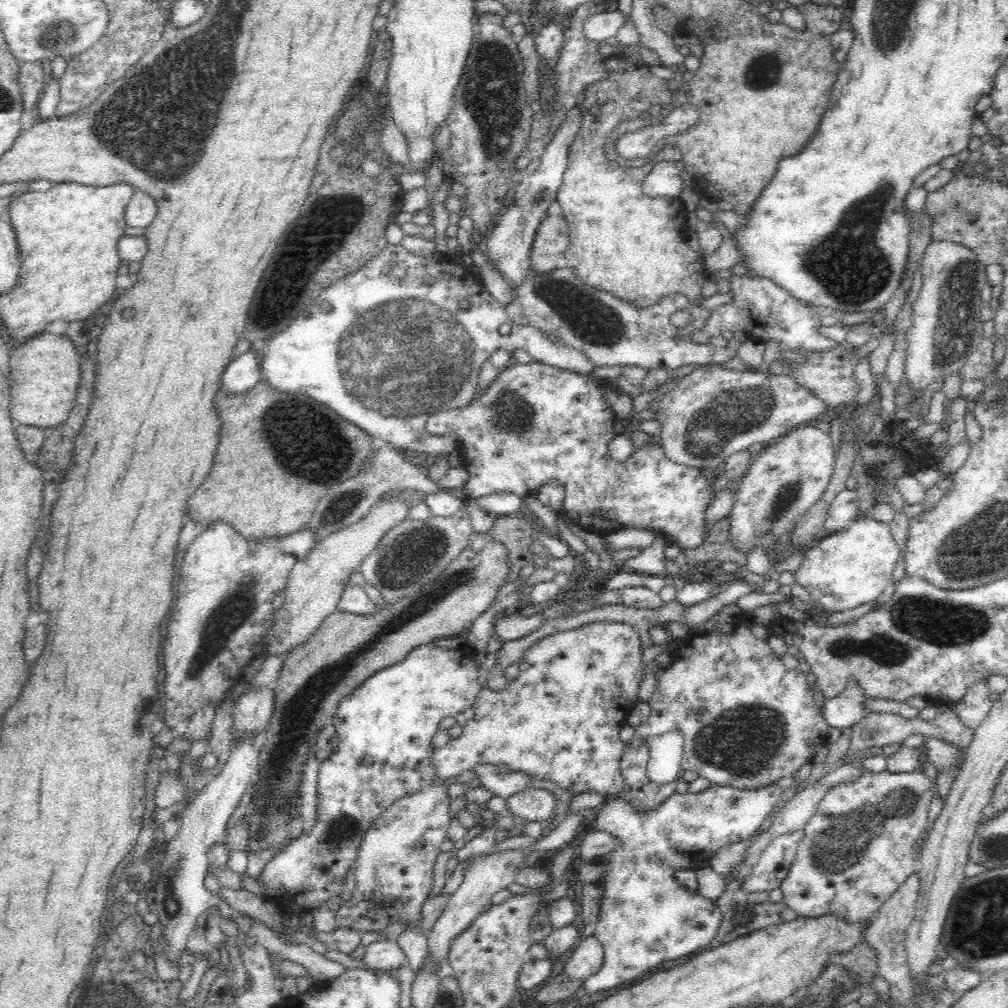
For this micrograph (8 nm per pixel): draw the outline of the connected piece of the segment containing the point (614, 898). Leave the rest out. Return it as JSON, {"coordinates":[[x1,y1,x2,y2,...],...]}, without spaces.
{"coordinates":[[712,785,698,794,675,792,660,809,642,817,636,815,628,803,614,796,605,798,595,823,596,828,618,839,620,846,594,860,594,863,603,868,603,875,596,882,601,888,601,895,600,912,593,936,604,947,604,964,596,974,586,978,583,985,587,994,599,998,600,991,610,990,622,982,638,978,662,962,702,950,714,940,726,918,727,910,718,909,718,904,710,898,691,893,680,885,674,874,686,868,701,868,700,862,706,862,720,848,751,838,766,818,774,815,782,802,782,794,783,789,778,785,756,790]]}

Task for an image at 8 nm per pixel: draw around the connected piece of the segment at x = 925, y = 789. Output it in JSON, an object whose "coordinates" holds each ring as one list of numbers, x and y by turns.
{"coordinates":[[922,769,910,773,882,772,867,774,850,785,835,787,818,806,817,812,803,828,804,838,798,846,788,874,782,879,783,902,799,917,816,918,837,914,848,921,870,917,887,902,888,897,915,871,914,842,920,838,928,820,935,784]]}

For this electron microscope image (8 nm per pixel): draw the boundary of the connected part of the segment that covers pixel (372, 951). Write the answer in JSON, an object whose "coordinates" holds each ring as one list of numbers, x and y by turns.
{"coordinates":[[382,939,365,946,363,964,374,970,388,970,406,964,406,956,397,942]]}

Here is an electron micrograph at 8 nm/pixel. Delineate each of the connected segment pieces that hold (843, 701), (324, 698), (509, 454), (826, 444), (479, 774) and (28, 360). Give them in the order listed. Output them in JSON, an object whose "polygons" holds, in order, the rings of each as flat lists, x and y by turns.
{"polygons":[[[850,675,844,690,836,698,824,700,821,712,830,727,854,728,873,714,868,712,866,704,874,702,874,699,874,697,866,695,866,691,860,685,860,681,856,679,856,675,853,677]],[[475,532,470,538,470,544,442,569,442,573,434,578,434,581,430,580,411,595,402,595,393,601,384,601,384,604,375,605,371,613,354,614,340,610,331,612,304,642,290,650,274,684,276,691,274,712,265,730,264,740,261,741,262,746,258,754,259,772,252,782,254,808,246,815,250,820,251,835,248,855,279,847,289,838,288,796,292,796,298,789,298,780,302,778,303,768,312,750,310,742,314,744,319,730,330,722,338,699,342,695,350,694,358,683,377,670,403,659,415,646,430,643,440,637,465,635,474,620,494,604,502,586,507,586,507,579,512,572,512,563,506,545,494,539,490,532]],[[531,361,528,364,515,363,511,365,501,376,486,390,486,394,477,396,464,408,454,408,454,410,438,411,434,415,428,416,425,430,431,435,442,437,447,433,454,433,456,440,459,440,461,454,464,455,463,466,468,469,469,479,464,490,464,496,467,498,477,499,478,497,490,494,491,492,514,491,514,493,527,497,546,480,554,477,560,479,566,484,566,494,564,494,563,503,560,506,562,515,567,519,583,527,585,530,594,531,598,534,609,534,612,531,620,530,621,528,643,528,649,530,652,534,663,536,665,538,665,546,677,544,681,548,696,548,700,544,704,544,704,540,708,538,708,524,706,524,706,510,708,506,714,502,718,489,714,487,712,479,708,480,699,469,690,466,684,466,670,460,663,450,663,447,657,440,652,440,648,444,644,444,641,449,634,449,631,456,624,461,616,461,608,452,608,442,616,436,615,425,617,419,612,409,606,404,603,399,603,390,610,385,608,380,600,380,589,378,588,374,572,373,570,371,561,370,560,368,549,366,539,361]],[[800,425,781,437,774,446,755,454,752,464,742,476,734,506,729,514,728,538,734,548,746,554,752,548,762,548,769,553,775,550,780,542,780,536,791,532,801,514,810,508,810,505,813,505,827,489,834,470,835,456,832,440,815,426]],[[480,763,474,768,477,783,486,788,493,796,507,799,516,792,529,786,530,776,526,772,514,771,512,774,499,772,492,763]],[[56,334,38,335,20,344,13,346,14,352,8,360,10,380,7,385,10,387,12,418,22,425,42,430,58,426,64,422,78,388,80,376,76,350,66,336]]]}

